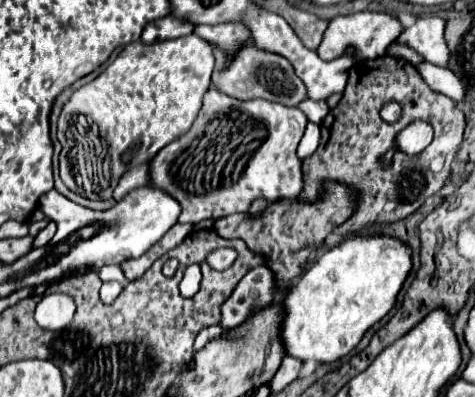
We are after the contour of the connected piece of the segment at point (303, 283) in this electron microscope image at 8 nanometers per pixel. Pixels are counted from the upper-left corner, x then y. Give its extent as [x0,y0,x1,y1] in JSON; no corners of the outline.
[284,235,412,363]

